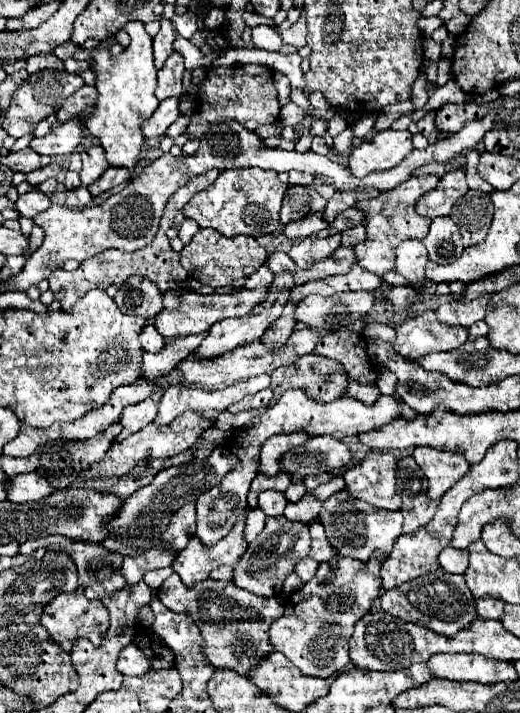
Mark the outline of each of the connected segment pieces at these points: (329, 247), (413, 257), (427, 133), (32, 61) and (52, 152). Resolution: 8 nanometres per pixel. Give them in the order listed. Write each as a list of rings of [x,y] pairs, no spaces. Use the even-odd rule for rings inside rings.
[[[341,234],[325,238],[303,238],[293,244],[289,256],[299,268],[309,268],[323,258],[329,258],[337,248],[341,248]]]
[[[405,240],[397,246],[397,266],[399,274],[411,280],[413,286],[423,286],[423,274],[427,264],[427,250],[419,240]]]
[[[429,112],[423,120],[417,122],[417,128],[419,128],[419,132],[421,132],[425,138],[437,138],[437,136],[439,136],[433,120],[435,120],[435,112]]]
[[[35,54],[27,58],[27,72],[35,74],[41,70],[63,70],[63,62],[53,54]]]
[[[71,120],[65,124],[59,124],[51,128],[47,136],[33,136],[29,148],[35,150],[37,154],[47,154],[47,156],[61,156],[61,154],[71,154],[77,150],[77,146],[83,142],[81,136],[81,122]]]

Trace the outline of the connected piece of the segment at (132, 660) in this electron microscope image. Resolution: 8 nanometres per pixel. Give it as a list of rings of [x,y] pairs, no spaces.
[[[129,644],[117,658],[117,670],[125,676],[143,676],[149,672],[149,660],[135,644]]]

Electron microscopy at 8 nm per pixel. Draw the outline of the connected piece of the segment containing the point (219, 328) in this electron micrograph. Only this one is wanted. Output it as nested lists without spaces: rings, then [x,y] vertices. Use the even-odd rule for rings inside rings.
[[[281,292],[281,296],[273,302],[273,306],[261,314],[247,314],[241,318],[217,322],[215,326],[211,326],[203,344],[195,350],[195,356],[215,358],[249,340],[261,338],[263,332],[275,322],[275,318],[281,316],[281,310],[287,304],[287,300],[289,300],[289,292]]]

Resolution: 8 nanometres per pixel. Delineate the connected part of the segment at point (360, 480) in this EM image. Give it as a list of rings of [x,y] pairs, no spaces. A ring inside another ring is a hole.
[[[371,452],[357,466],[345,470],[345,490],[377,508],[399,510],[401,498],[395,482],[395,468],[399,460],[401,458],[393,452]]]

